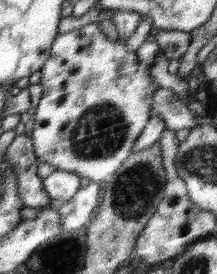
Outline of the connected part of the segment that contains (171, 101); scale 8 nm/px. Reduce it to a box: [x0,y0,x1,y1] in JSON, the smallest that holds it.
[151,88,200,129]

